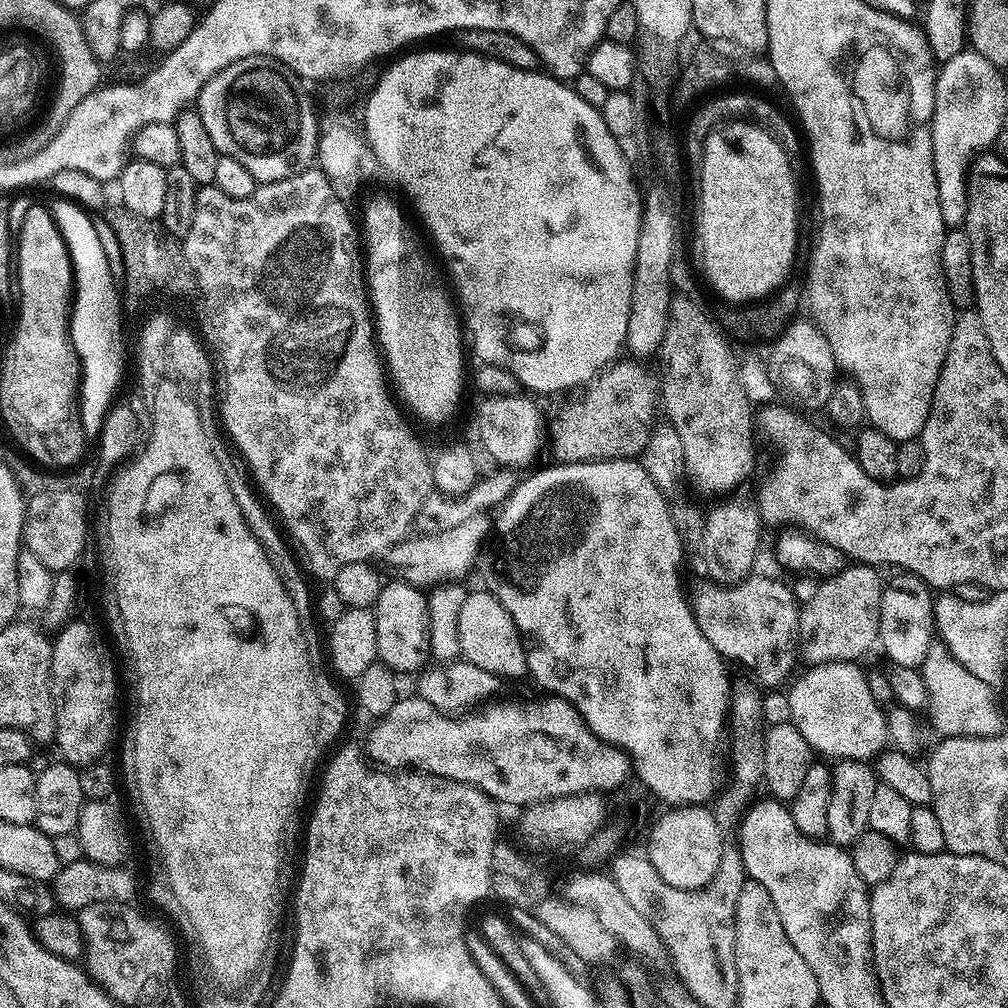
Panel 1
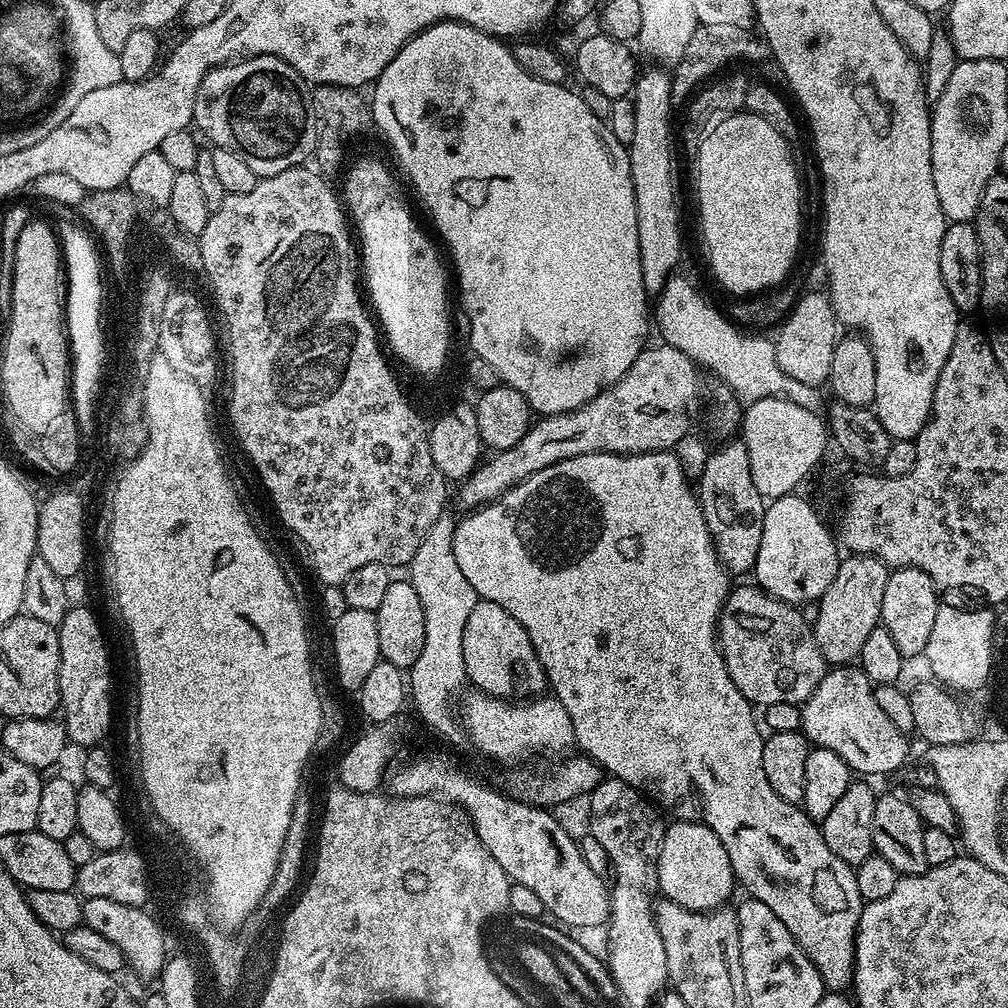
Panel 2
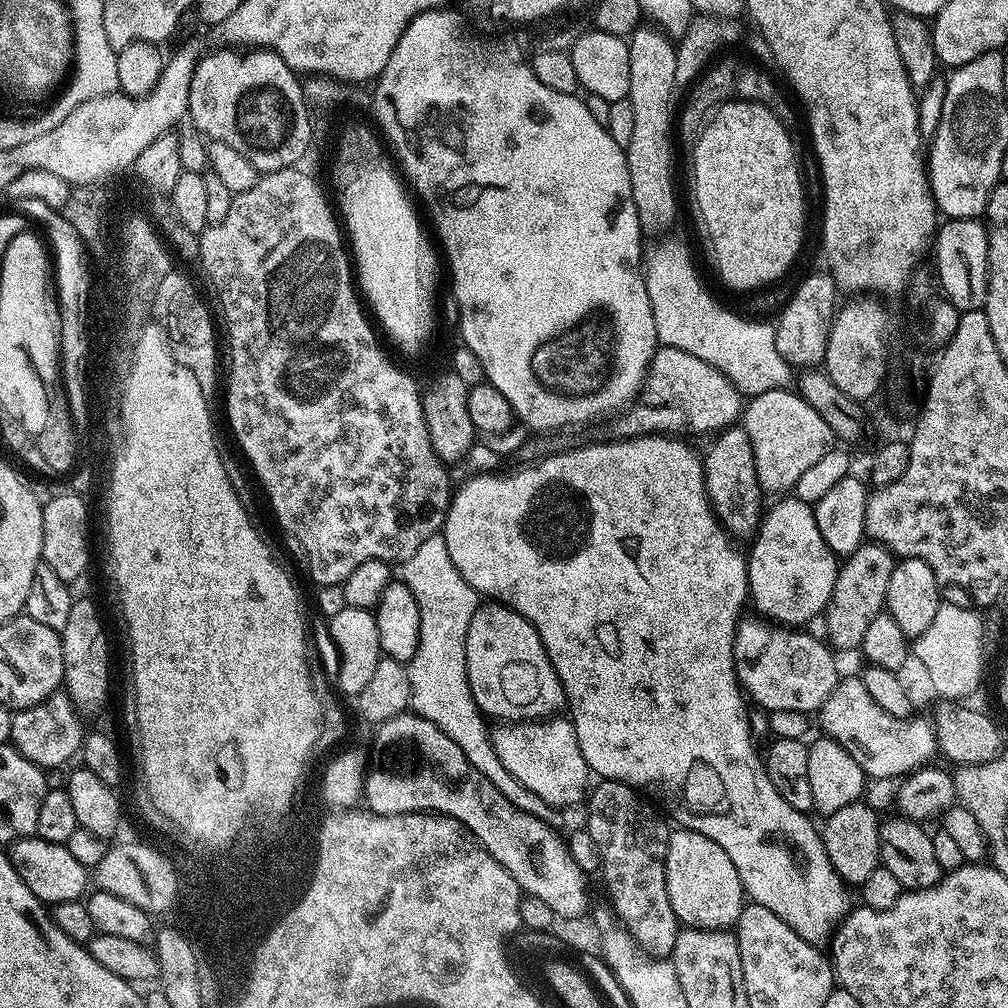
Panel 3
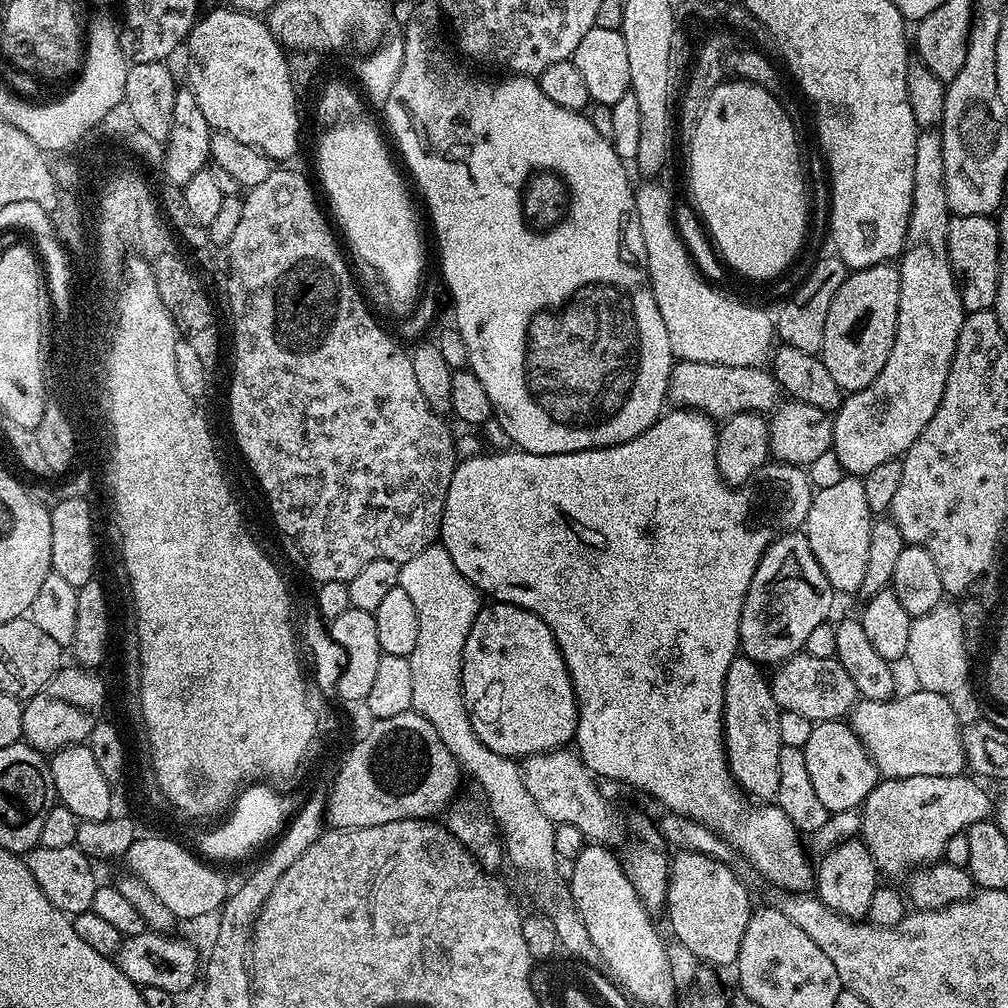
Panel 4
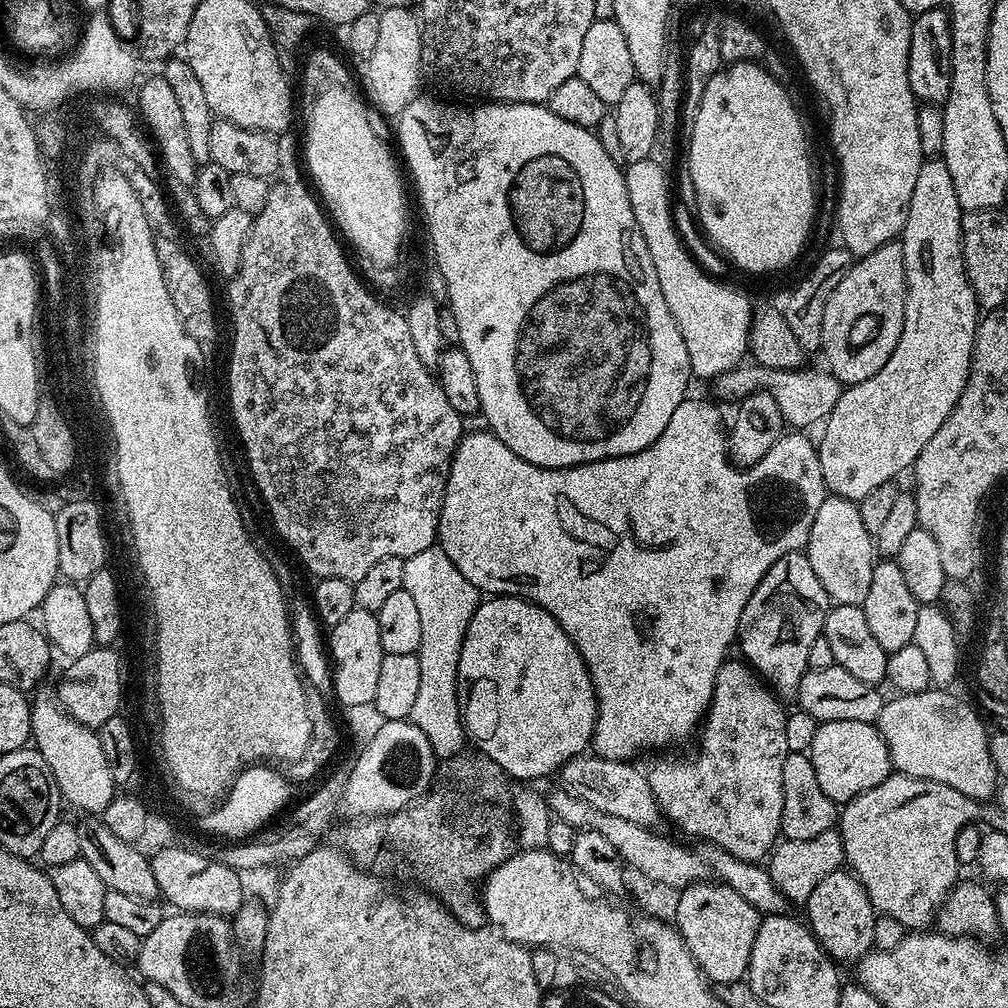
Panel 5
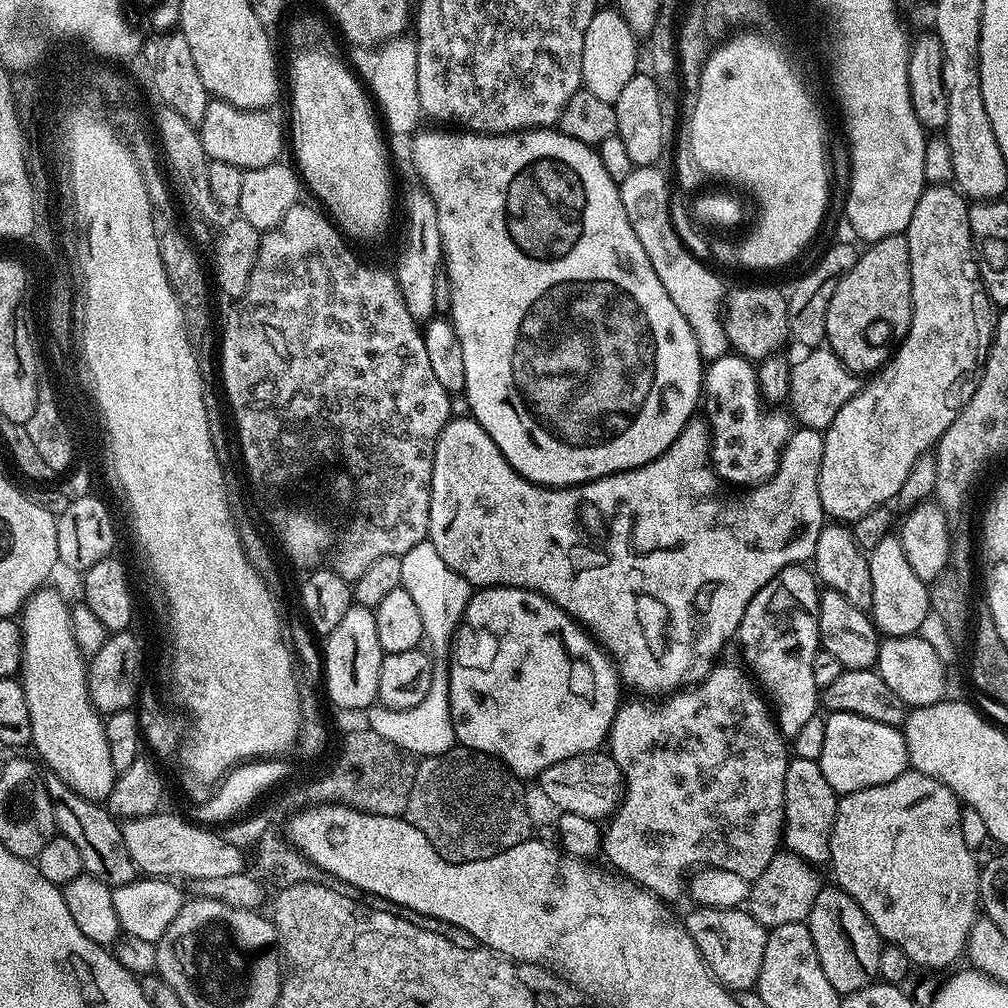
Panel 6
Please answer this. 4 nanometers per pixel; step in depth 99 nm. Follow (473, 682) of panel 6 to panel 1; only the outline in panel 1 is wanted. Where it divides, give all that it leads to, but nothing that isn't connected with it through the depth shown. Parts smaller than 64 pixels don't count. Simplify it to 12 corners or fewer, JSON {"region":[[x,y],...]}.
{"region":[[487,590],[458,614],[460,656],[501,681],[528,676],[514,618]]}

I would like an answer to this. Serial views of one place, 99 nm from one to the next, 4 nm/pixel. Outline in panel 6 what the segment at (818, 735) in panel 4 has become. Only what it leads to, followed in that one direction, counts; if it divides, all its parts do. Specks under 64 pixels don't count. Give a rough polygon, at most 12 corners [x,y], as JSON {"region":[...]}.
{"region":[[827,717],[819,762],[837,794],[909,771],[897,725]]}

